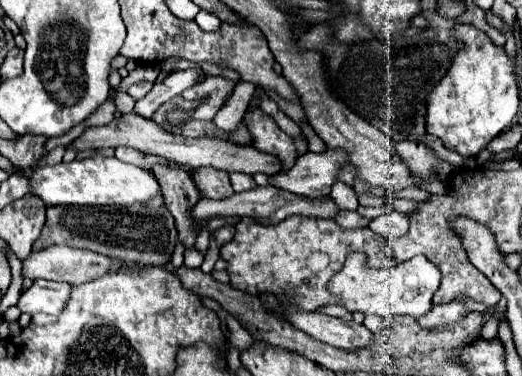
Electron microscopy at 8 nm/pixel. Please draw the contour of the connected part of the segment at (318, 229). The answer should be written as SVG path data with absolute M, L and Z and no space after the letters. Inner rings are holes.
M243 217L235 227L233 239L221 247L221 259L227 261L231 287L255 295L273 293L285 305L297 303L297 307L303 311L315 311L333 301L327 291L327 281L331 275L335 275L335 271L339 271L339 267L343 267L345 257L359 249L369 253L369 265L375 269L387 269L395 265L395 257L387 239L371 233L369 227L345 231L333 219L307 217L287 217L277 225L261 225L251 217ZM313 251L331 255L329 267L321 273L311 273L307 269L307 255Z

